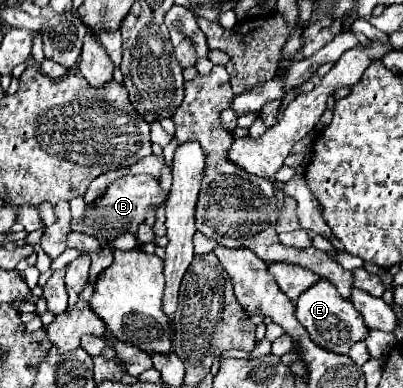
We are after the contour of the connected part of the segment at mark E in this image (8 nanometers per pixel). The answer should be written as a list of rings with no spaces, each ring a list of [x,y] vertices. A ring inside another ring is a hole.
[[[320,279],[318,283],[314,283],[314,287],[308,287],[300,295],[300,299],[296,301],[296,317],[304,325],[304,329],[310,333],[314,343],[342,355],[348,353],[354,341],[362,341],[368,333],[360,313],[354,309],[354,305],[348,299],[342,299],[338,295],[336,287],[328,279]]]

